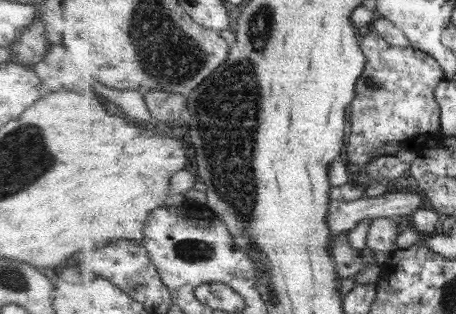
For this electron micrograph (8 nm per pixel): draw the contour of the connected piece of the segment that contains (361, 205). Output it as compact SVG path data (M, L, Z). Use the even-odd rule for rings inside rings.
M386 189L382 196L361 198L353 201L331 201L327 215L332 235L352 231L362 219L398 218L402 215L412 216L427 206L427 199L422 192L414 189L392 191Z

